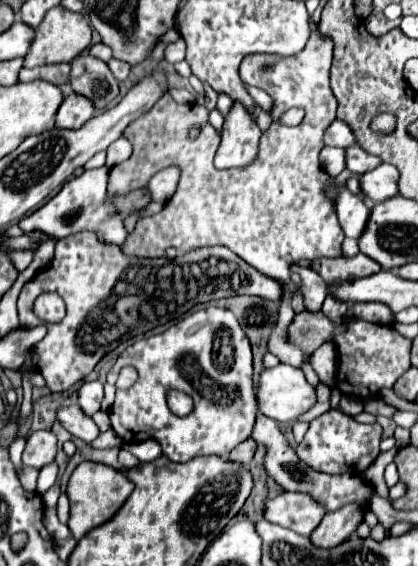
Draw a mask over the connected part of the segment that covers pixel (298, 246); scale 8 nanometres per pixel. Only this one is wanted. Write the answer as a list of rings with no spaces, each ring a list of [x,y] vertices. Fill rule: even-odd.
[[[310,21],[310,39],[298,55],[282,57],[282,55],[254,53],[242,59],[240,77],[248,77],[248,85],[260,87],[272,97],[272,109],[268,111],[268,115],[272,117],[272,125],[260,137],[260,147],[258,147],[258,155],[254,163],[248,163],[246,167],[218,171],[212,165],[212,155],[218,149],[220,133],[212,125],[208,125],[208,109],[200,107],[198,103],[180,105],[166,93],[146,115],[130,123],[130,127],[126,127],[124,131],[124,137],[132,143],[134,151],[130,159],[110,169],[108,195],[124,195],[138,187],[144,187],[154,173],[170,165],[176,165],[180,169],[180,181],[174,195],[166,201],[160,213],[152,217],[142,217],[136,223],[136,229],[134,233],[130,233],[130,239],[126,239],[126,243],[122,245],[122,251],[134,257],[162,257],[168,247],[192,251],[196,247],[206,247],[206,245],[224,245],[230,251],[234,251],[238,257],[242,257],[248,265],[252,265],[254,269],[282,283],[284,299],[280,301],[280,309],[278,309],[278,329],[284,331],[286,327],[290,327],[290,319],[294,319],[294,311],[290,307],[292,292],[290,263],[300,259],[320,259],[320,257],[342,255],[340,245],[344,241],[344,233],[334,211],[334,201],[326,195],[326,189],[332,185],[344,187],[346,181],[352,177],[360,179],[360,175],[353,174],[348,169],[336,177],[330,177],[320,165],[320,151],[324,149],[322,139],[324,139],[326,127],[330,127],[330,123],[336,119],[336,99],[330,91],[330,63],[332,63],[332,43],[330,39],[320,35],[318,23],[314,21]],[[264,65],[270,65],[270,69],[262,71]],[[290,107],[302,107],[306,111],[302,123],[296,127],[286,127],[278,123],[280,115],[288,111]],[[194,123],[202,123],[202,133],[198,139],[186,141],[186,129],[192,127]]]

